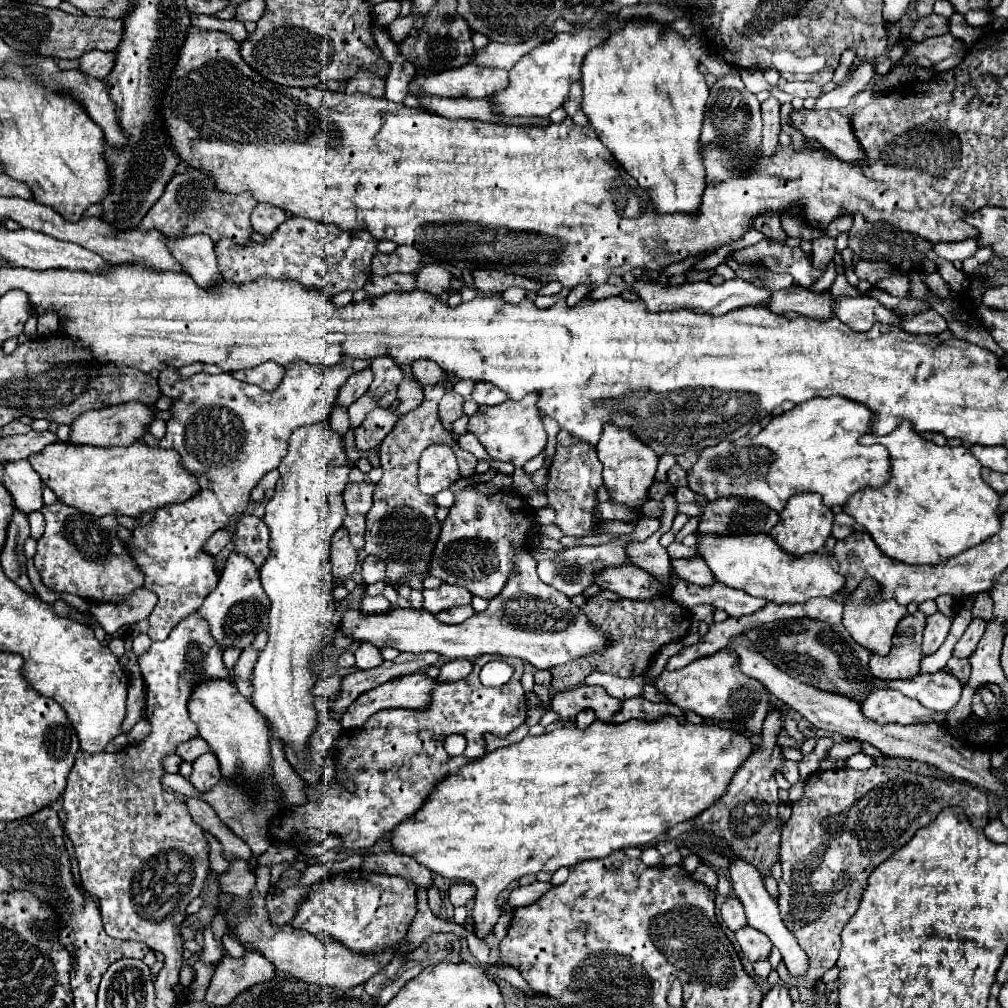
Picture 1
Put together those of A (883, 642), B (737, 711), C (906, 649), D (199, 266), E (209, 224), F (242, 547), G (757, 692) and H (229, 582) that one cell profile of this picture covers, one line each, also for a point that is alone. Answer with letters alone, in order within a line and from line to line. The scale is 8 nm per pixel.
A
B G
C
D
E
F
H

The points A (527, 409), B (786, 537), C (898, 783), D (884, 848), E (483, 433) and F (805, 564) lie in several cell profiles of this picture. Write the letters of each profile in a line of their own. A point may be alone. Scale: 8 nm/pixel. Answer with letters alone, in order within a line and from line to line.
A E
B
C D
F

